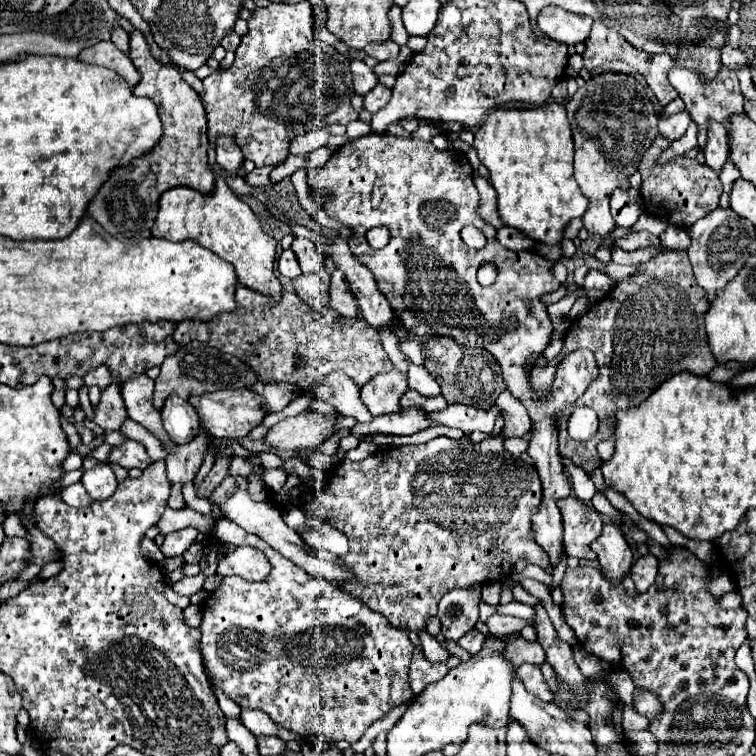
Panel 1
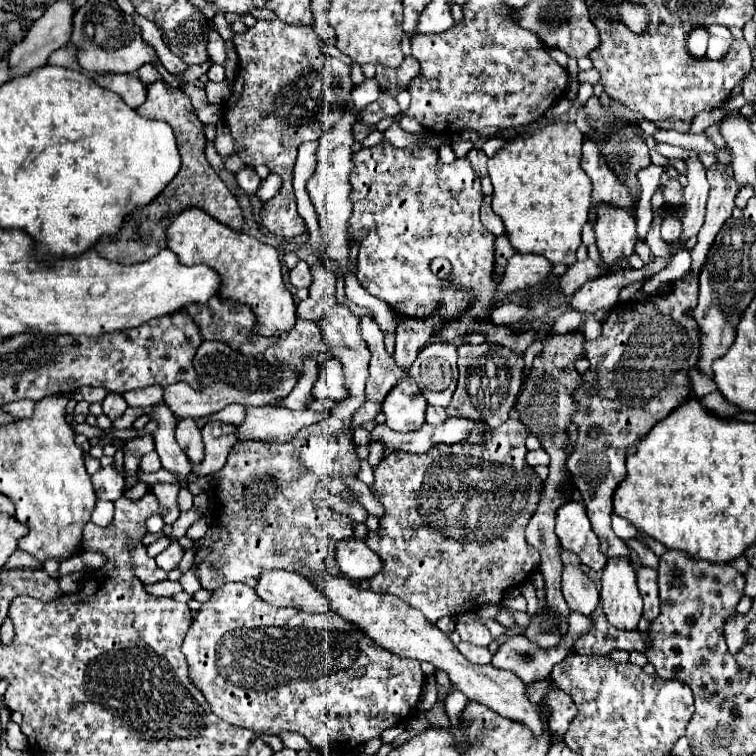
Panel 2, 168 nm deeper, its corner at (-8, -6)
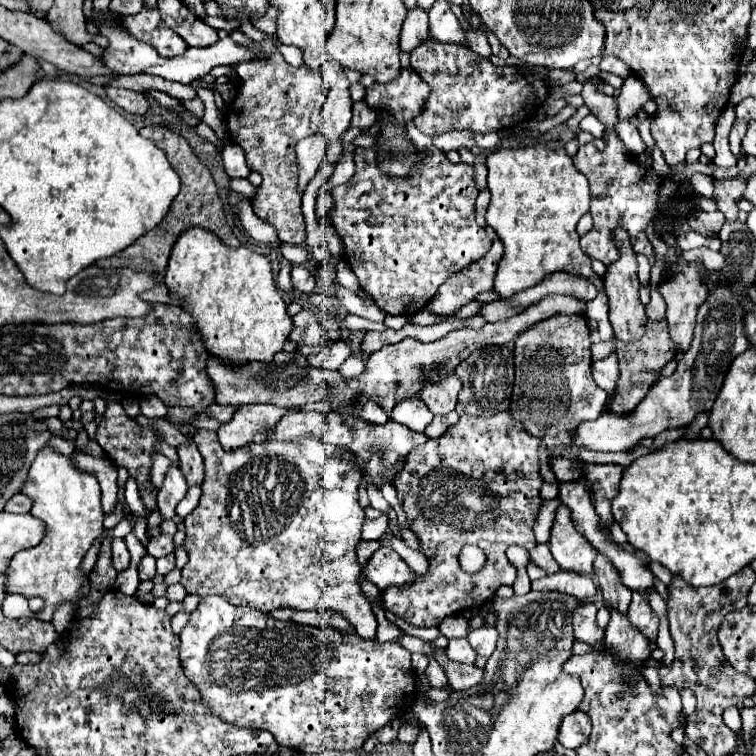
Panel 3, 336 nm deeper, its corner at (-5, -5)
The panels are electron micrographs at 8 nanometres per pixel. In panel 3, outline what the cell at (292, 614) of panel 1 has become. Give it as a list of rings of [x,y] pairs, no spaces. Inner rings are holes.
[[[217,596],[201,598],[197,610],[189,616],[189,622],[185,624],[185,628],[181,632],[181,664],[183,664],[183,670],[185,670],[187,678],[191,682],[197,682],[197,688],[201,690],[201,696],[205,698],[205,704],[211,706],[211,710],[219,718],[223,718],[225,722],[235,724],[235,726],[249,726],[249,728],[269,730],[277,738],[279,746],[293,748],[301,754],[317,754],[317,752],[323,752],[323,750],[359,750],[373,730],[385,726],[393,718],[403,718],[415,702],[417,678],[415,678],[415,672],[411,668],[411,652],[405,650],[399,642],[385,642],[385,644],[365,642],[357,634],[345,638],[341,632],[337,632],[333,628],[297,626],[293,622],[281,622],[281,620],[275,620],[269,614],[257,612],[253,608],[229,606],[229,602],[225,602],[225,598],[217,598]]]

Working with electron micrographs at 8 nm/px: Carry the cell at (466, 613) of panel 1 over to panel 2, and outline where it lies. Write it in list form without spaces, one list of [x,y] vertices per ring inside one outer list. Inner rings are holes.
[[[476,613],[458,615],[458,619],[456,619],[456,631],[458,631],[458,635],[460,635],[462,641],[474,643],[474,645],[484,645],[484,647],[488,647],[492,643],[490,631],[476,617]]]

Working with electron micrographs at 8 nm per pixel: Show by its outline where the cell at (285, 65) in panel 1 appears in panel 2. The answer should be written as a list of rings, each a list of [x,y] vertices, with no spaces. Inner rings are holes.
[[[280,19],[258,21],[246,33],[236,35],[234,45],[240,57],[240,71],[224,107],[224,119],[236,139],[238,157],[248,167],[266,165],[284,179],[282,195],[266,201],[260,217],[270,233],[292,239],[306,231],[292,191],[296,151],[302,143],[320,139],[346,113],[354,91],[350,65],[322,53],[312,25],[290,25]]]

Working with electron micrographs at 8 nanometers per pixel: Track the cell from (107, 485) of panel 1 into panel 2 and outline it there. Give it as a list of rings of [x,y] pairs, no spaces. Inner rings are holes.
[[[102,467],[92,475],[92,485],[98,499],[116,501],[124,495],[124,477],[116,471],[116,467]]]

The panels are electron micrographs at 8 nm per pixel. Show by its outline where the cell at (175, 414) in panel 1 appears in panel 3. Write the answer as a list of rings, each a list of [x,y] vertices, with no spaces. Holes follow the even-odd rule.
[[[193,440],[189,444],[179,446],[177,452],[179,452],[179,468],[181,468],[187,484],[201,486],[203,478],[205,478],[205,466],[203,466],[203,458],[201,458],[197,446],[193,444]]]

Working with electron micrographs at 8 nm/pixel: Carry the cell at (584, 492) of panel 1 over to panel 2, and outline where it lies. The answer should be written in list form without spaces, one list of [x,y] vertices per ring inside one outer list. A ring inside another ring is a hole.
[[[614,511],[613,514],[611,514],[611,522],[615,534],[621,539],[627,540],[628,538],[634,538],[643,542],[635,527],[629,524],[626,519],[618,516]]]

